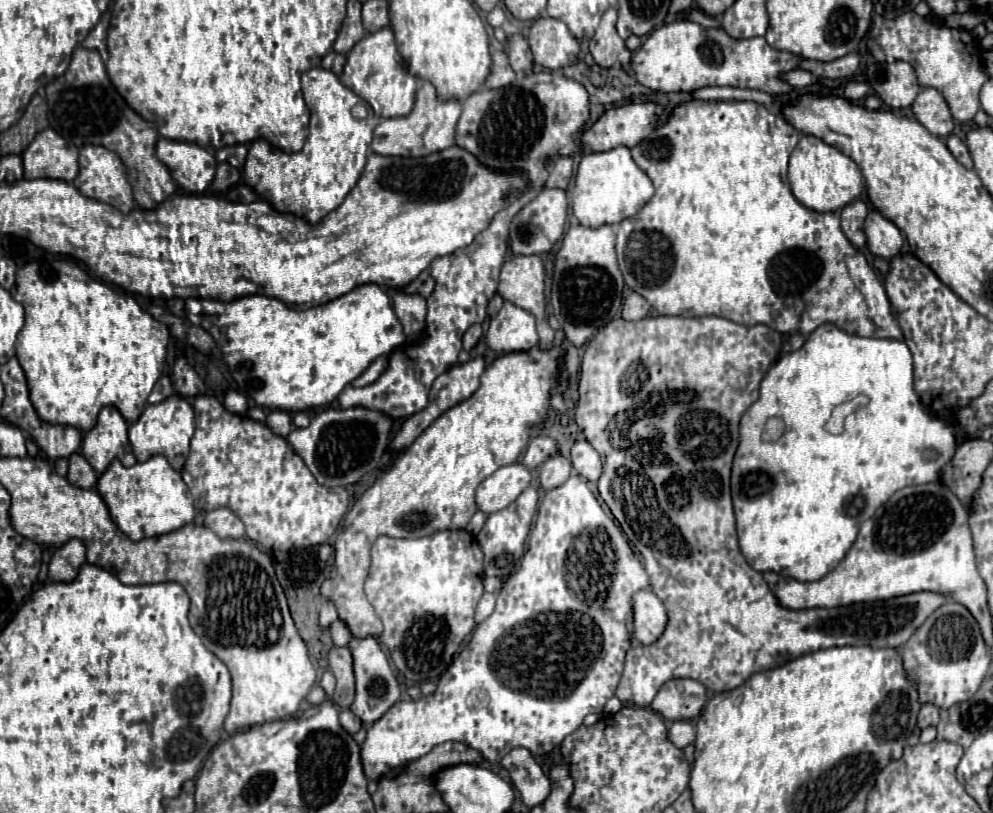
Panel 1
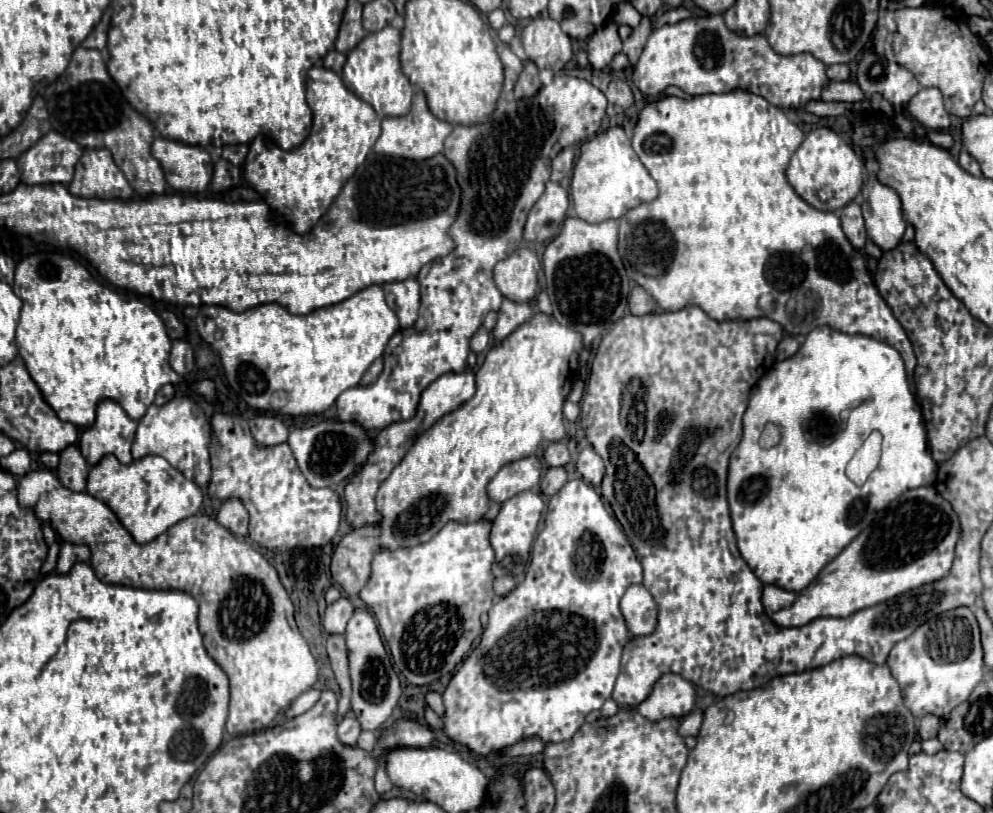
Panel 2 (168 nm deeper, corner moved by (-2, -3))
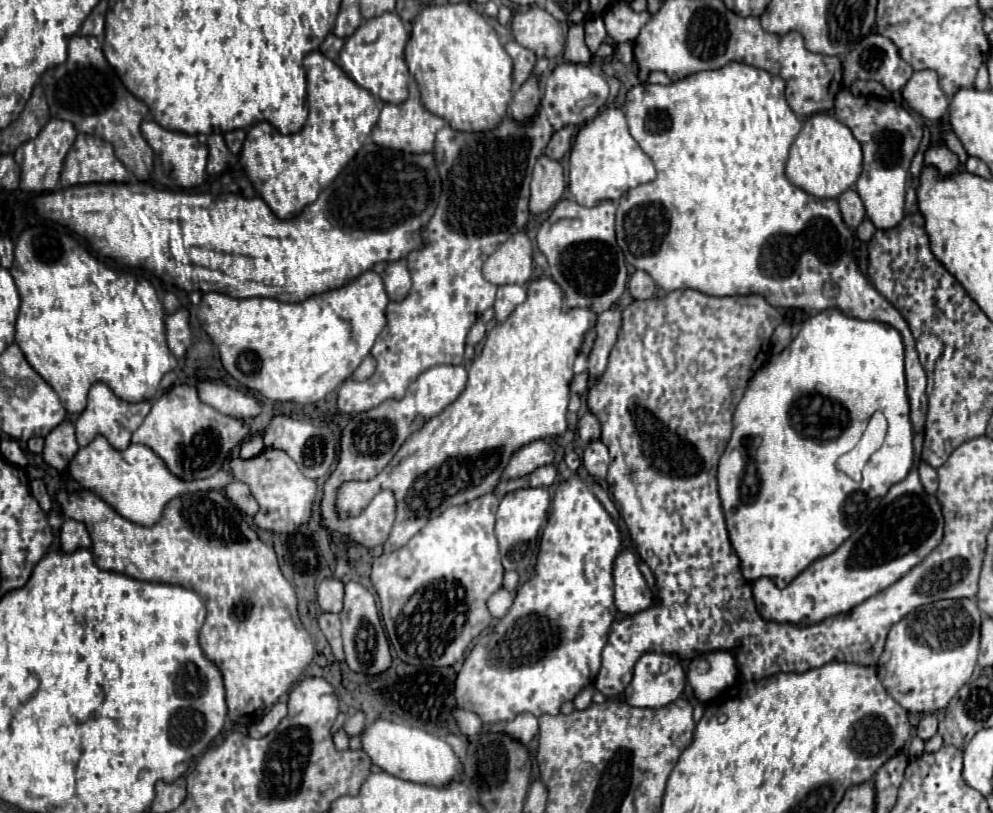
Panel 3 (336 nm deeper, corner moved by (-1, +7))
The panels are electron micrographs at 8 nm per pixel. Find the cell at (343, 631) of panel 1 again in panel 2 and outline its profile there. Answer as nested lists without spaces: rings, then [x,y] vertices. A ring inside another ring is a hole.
[[[340,597],[336,603],[326,607],[324,629],[332,635],[342,635],[346,631],[346,625],[348,625],[352,613],[354,613],[354,605],[350,603],[350,599]]]

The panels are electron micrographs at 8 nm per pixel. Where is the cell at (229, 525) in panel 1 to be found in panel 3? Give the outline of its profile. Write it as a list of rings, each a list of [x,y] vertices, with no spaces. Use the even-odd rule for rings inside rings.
[[[233,481],[233,483],[229,483],[229,485],[225,487],[225,493],[227,493],[227,497],[229,497],[245,515],[253,517],[253,515],[259,511],[259,505],[257,505],[255,497],[251,495],[247,483],[243,483],[243,481]]]

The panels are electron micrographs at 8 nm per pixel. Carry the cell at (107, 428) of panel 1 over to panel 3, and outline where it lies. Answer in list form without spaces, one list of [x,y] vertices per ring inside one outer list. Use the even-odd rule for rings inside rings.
[[[93,383],[89,389],[89,399],[87,399],[87,407],[83,409],[83,413],[79,415],[75,427],[77,427],[77,443],[81,447],[85,447],[87,443],[91,443],[95,439],[95,435],[103,435],[107,437],[107,441],[115,447],[115,449],[127,449],[131,443],[131,435],[135,433],[135,429],[139,427],[139,423],[143,423],[147,411],[151,409],[151,401],[139,401],[139,403],[129,403],[119,399],[105,383]]]

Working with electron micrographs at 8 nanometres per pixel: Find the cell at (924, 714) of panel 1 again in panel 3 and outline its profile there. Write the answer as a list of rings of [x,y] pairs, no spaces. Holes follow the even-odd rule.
[[[925,715],[919,725],[917,725],[917,735],[927,741],[929,737],[933,737],[937,733],[937,717],[935,715]]]

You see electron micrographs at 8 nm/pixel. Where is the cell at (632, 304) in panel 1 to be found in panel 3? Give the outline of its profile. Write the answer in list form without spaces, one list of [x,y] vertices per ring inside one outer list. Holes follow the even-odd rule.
[[[635,271],[629,277],[629,293],[635,299],[649,299],[655,293],[655,281],[645,271]]]

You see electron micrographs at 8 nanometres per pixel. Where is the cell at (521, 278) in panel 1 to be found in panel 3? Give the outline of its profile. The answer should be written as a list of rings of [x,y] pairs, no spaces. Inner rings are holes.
[[[525,233],[511,235],[483,265],[483,277],[493,285],[525,285],[531,281],[531,273],[531,241]]]

